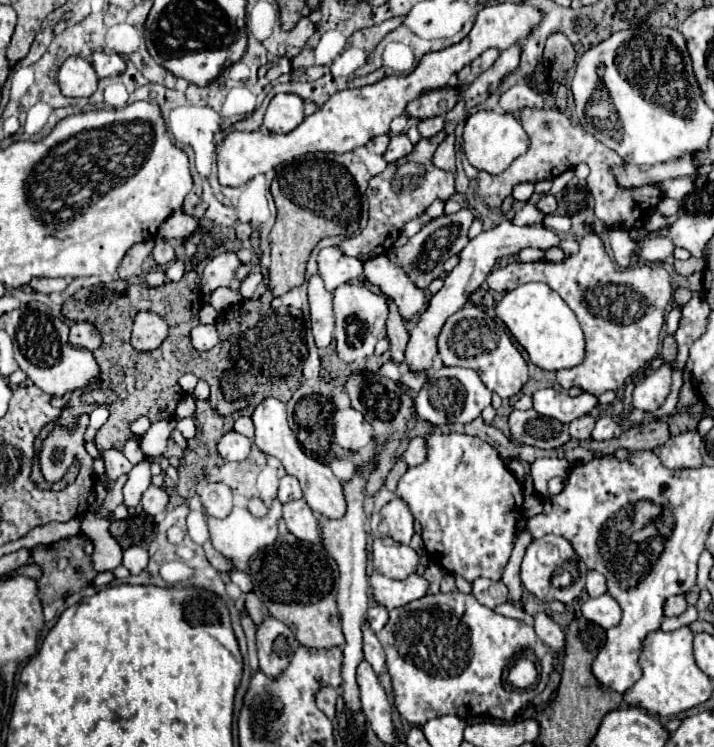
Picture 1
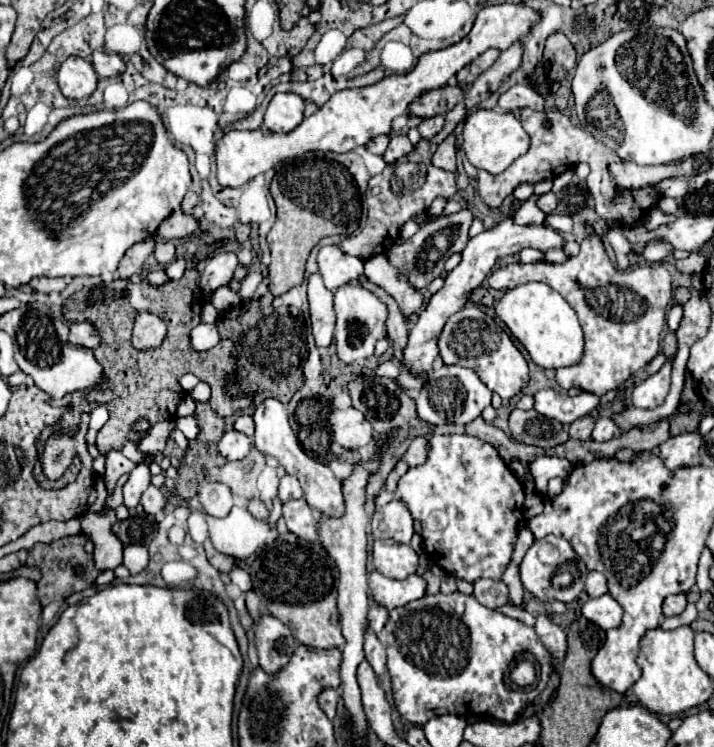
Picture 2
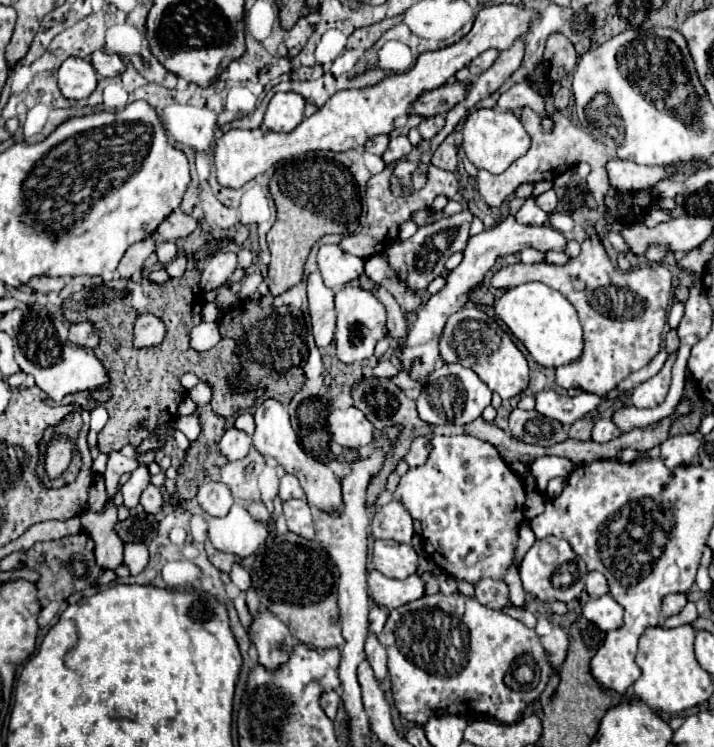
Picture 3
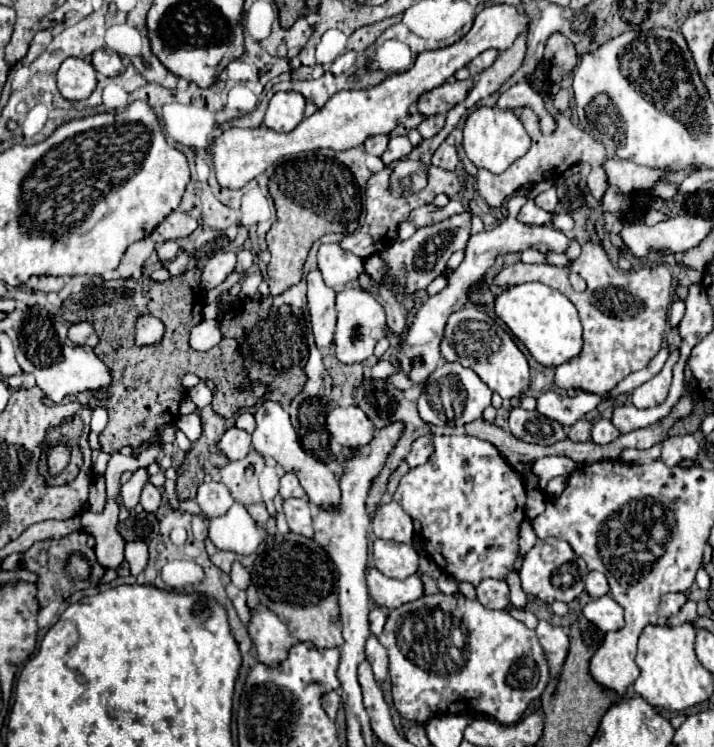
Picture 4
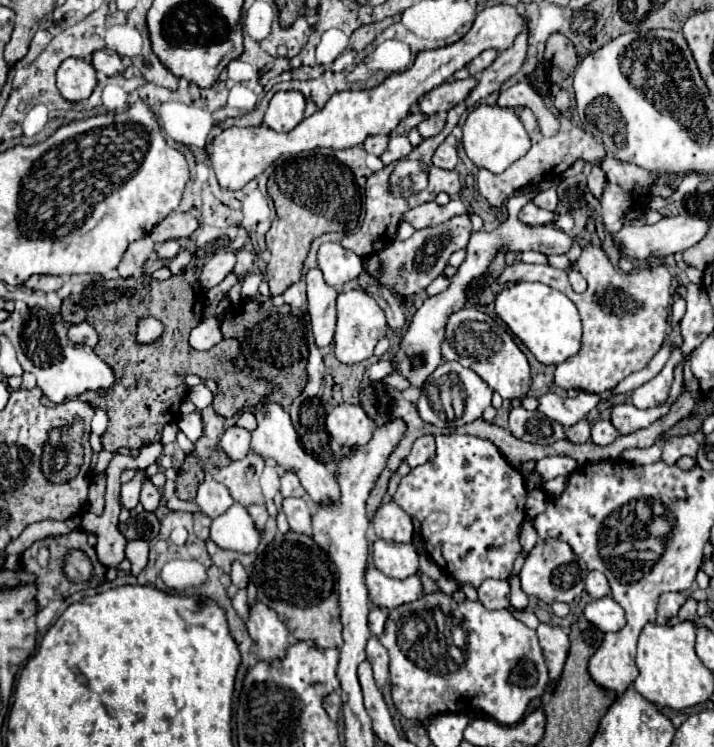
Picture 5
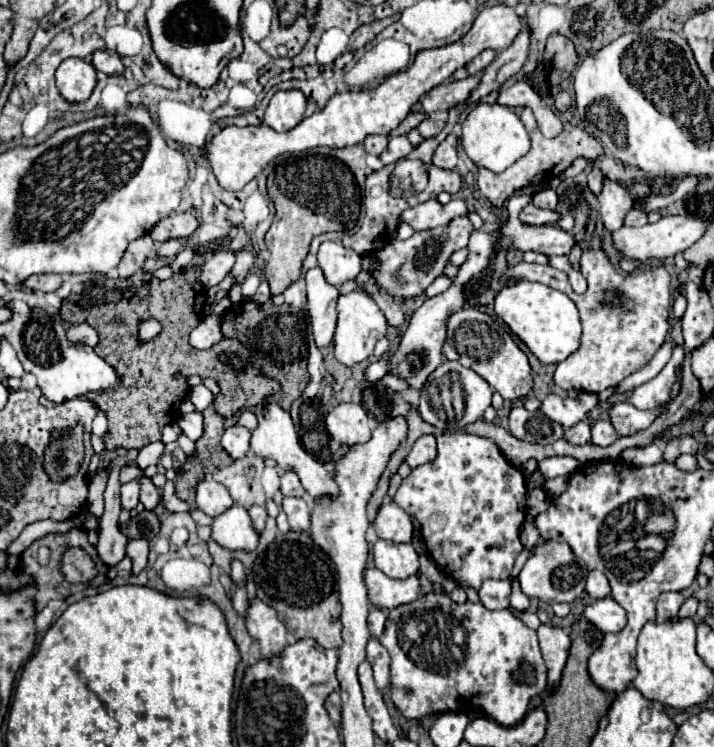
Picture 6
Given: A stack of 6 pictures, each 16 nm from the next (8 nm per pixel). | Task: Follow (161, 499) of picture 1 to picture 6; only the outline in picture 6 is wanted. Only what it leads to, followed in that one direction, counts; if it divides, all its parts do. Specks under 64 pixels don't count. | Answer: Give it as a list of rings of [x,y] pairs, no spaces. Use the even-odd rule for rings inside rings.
[[[142,478],[142,488],[140,488],[140,502],[144,504],[146,510],[154,510],[160,504],[160,490],[152,484],[150,478]]]

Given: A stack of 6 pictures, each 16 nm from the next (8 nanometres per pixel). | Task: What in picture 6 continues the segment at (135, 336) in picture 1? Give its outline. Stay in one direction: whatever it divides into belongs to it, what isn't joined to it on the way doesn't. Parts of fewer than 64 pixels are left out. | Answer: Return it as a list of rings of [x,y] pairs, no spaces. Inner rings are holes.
[[[154,318],[142,320],[140,326],[138,326],[138,340],[140,342],[150,342],[156,336],[160,336],[160,332],[162,332],[162,324],[158,320],[154,320]]]

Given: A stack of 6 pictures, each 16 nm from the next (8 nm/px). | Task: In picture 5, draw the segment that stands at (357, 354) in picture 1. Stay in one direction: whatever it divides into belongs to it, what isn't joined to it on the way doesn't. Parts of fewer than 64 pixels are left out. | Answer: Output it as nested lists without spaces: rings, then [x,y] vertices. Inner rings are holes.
[[[354,288],[348,292],[340,292],[336,300],[336,310],[338,310],[338,324],[336,324],[336,334],[334,334],[334,346],[336,346],[336,358],[342,364],[356,364],[364,362],[372,356],[372,350],[380,338],[386,336],[386,316],[380,304],[372,298],[362,288]]]

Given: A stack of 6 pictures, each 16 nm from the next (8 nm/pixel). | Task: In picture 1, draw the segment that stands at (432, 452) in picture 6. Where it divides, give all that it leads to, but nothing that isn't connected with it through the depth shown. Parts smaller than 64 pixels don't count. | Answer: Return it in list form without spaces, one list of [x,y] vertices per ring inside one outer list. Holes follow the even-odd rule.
[[[414,438],[414,440],[408,444],[408,448],[406,448],[406,452],[402,454],[402,458],[406,460],[408,466],[418,466],[418,464],[422,464],[422,462],[426,460],[426,444],[424,444],[424,438]]]

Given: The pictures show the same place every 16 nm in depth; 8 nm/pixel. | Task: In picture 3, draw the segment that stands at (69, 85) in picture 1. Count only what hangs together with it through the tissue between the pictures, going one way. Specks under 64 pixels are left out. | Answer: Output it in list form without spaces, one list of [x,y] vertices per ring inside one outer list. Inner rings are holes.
[[[68,58],[58,70],[58,88],[66,98],[88,98],[96,90],[96,70],[84,58]]]

